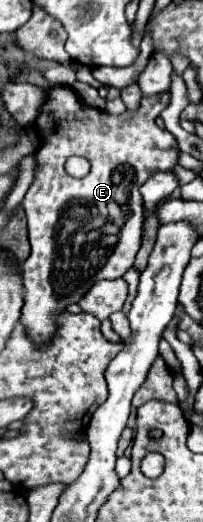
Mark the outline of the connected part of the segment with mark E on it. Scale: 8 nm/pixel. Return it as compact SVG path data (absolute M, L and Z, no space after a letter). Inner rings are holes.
M34 70L24 72L16 82L30 82L48 90L46 102L42 104L40 114L36 118L36 128L42 136L42 146L38 152L38 172L30 190L22 200L26 216L30 216L28 236L32 244L30 258L22 264L24 276L22 322L34 342L46 342L54 336L56 330L52 318L58 312L62 312L68 304L76 304L88 292L94 280L120 278L134 264L136 252L140 250L142 242L142 220L144 220L140 186L156 172L168 172L178 164L178 142L168 130L158 128L154 122L156 116L166 108L168 94L142 98L140 108L132 116L130 112L112 116L108 112L100 112L96 108L82 104L72 88L50 84L48 80L44 80L42 74ZM74 154L84 156L90 162L92 168L86 178L72 178L66 174L64 162Z

